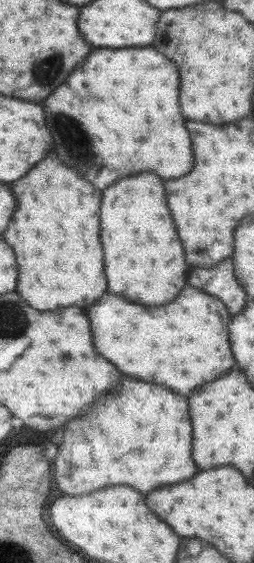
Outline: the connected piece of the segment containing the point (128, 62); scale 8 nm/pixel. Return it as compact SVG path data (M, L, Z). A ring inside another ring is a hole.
M134 47L134 49L94 49L90 57L86 57L86 89L94 101L100 103L82 103L82 105L62 105L58 103L60 93L52 93L44 101L46 121L50 121L50 133L54 133L56 147L68 147L78 155L78 159L86 159L86 177L98 185L98 189L106 189L114 181L140 173L152 171L166 179L178 179L190 173L194 155L190 145L190 133L184 127L186 119L180 115L178 91L180 91L180 75L178 67L172 59L166 59L154 47Z

